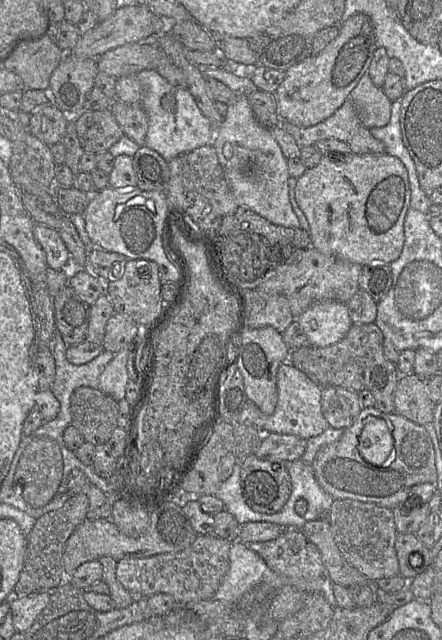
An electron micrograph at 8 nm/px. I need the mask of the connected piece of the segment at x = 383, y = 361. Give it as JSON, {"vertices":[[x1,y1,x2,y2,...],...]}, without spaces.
{"vertices":[[374,323,352,324,347,334,337,343,320,348,312,345,292,350,287,362,306,374,322,388,330,386,331,378,348,361,355,361,362,368,364,388,375,398,375,405,383,413,395,412,394,393,401,374,396,364,386,359,383,351,384,336]]}

